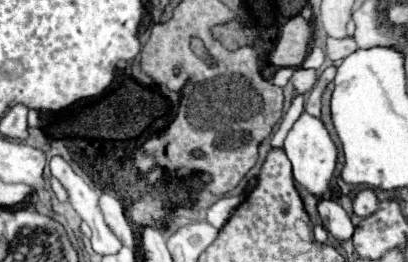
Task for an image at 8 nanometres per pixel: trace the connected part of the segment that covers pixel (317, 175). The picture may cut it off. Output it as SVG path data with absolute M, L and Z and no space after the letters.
M302 114L298 118L298 122L294 124L294 128L288 132L286 140L284 140L284 150L292 162L292 170L294 170L294 178L296 182L308 190L312 196L322 198L328 190L330 190L330 180L334 176L336 170L336 144L332 142L328 130L324 128L320 118L314 118L310 114Z

